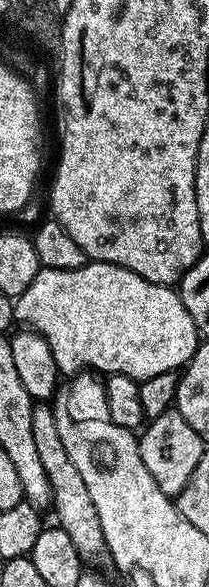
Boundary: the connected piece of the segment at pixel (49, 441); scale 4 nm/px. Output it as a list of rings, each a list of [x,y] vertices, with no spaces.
[[[34,404],[32,408],[32,440],[36,442],[36,453],[40,456],[40,464],[44,466],[50,485],[50,501],[57,525],[68,532],[69,539],[75,545],[76,552],[83,563],[98,562],[107,553],[106,541],[100,528],[100,520],[96,516],[96,508],[88,496],[88,488],[84,488],[84,480],[76,472],[72,460],[64,452],[64,444],[60,444],[60,432],[54,419],[53,409],[46,404]]]

